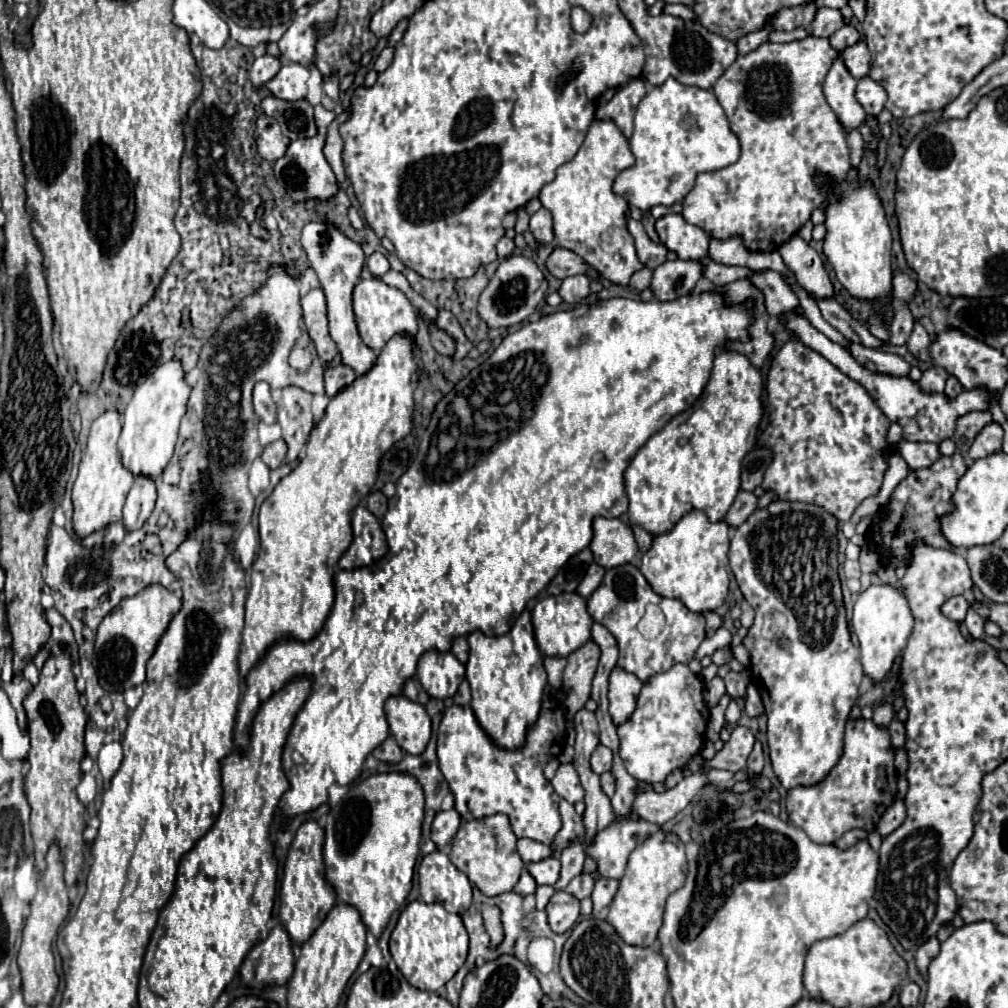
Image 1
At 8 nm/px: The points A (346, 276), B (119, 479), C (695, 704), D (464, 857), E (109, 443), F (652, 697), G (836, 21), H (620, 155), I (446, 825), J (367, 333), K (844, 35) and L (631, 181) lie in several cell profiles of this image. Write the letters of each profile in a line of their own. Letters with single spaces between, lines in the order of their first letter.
A
B E
C F
D
G
H
I
J
K
L

